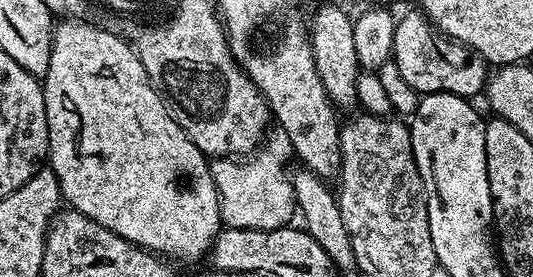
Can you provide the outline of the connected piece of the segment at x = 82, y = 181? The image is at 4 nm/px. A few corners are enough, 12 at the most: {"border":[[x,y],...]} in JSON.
{"border":[[55,27],[48,167],[171,261],[223,227],[210,160],[106,28]]}

